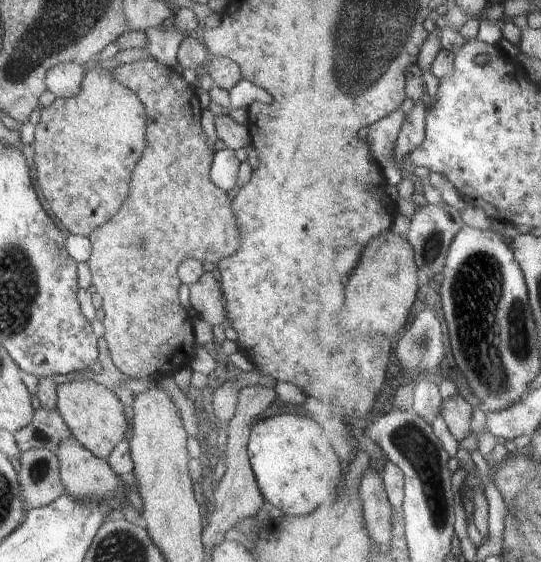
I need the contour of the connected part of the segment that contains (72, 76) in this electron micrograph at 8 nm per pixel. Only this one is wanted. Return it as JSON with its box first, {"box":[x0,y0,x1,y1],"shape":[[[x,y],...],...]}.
{"box":[45,63,86,98],"shape":[[[59,63],[51,67],[46,73],[45,83],[47,90],[56,98],[73,98],[82,86],[86,70],[79,63]]]}

